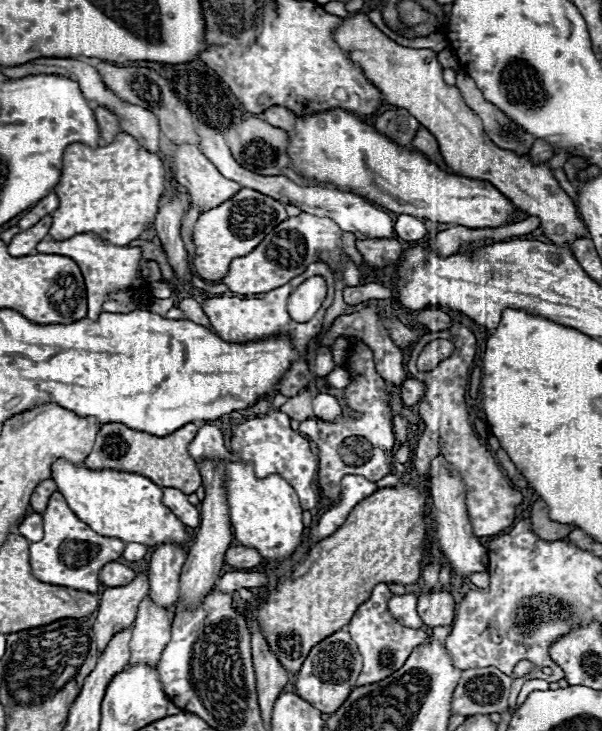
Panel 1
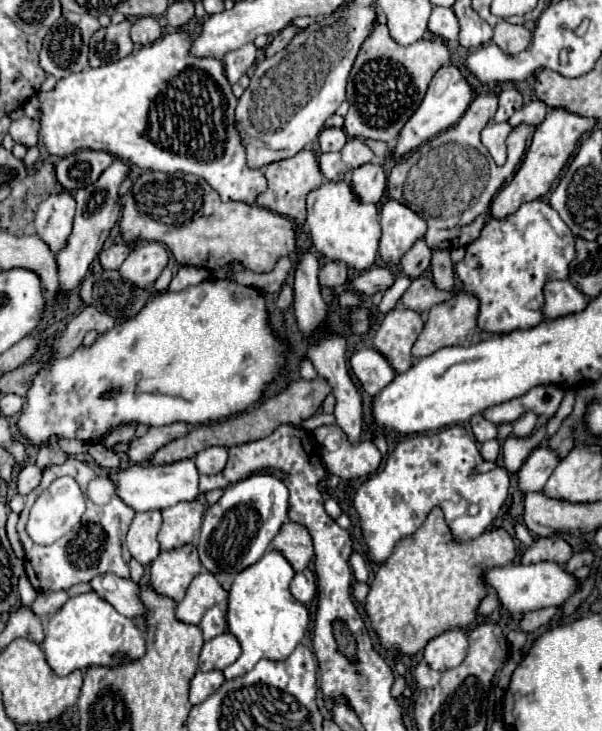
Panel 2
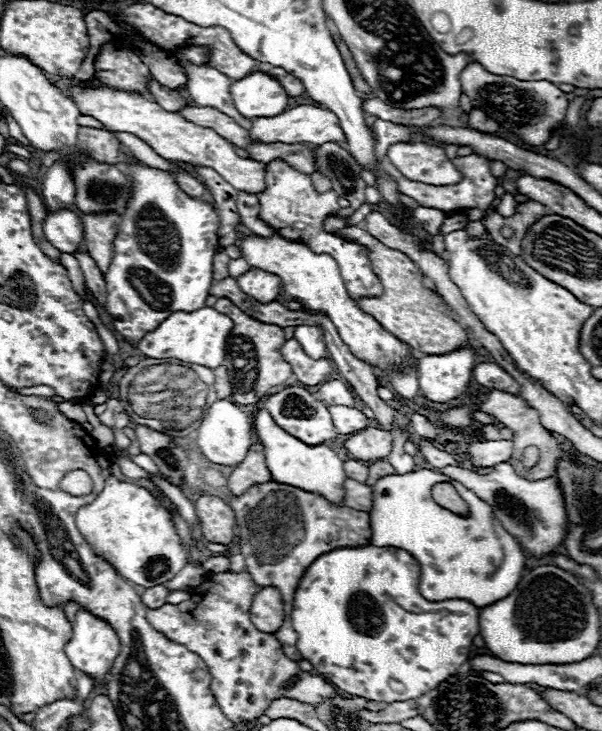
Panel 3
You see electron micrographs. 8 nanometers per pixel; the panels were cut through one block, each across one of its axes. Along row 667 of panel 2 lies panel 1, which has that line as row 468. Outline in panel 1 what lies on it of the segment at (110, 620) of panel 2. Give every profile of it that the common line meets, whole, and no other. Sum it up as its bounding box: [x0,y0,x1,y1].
[52,458,188,546]

